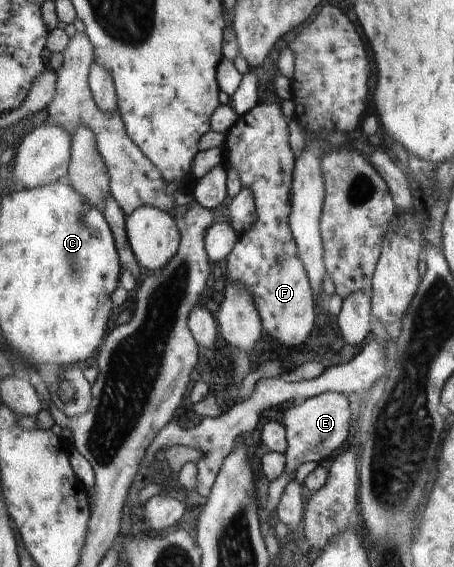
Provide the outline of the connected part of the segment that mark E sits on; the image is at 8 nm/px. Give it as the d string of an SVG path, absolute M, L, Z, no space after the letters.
M327 392L311 397L303 403L293 405L285 411L281 423L286 431L288 443L285 451L286 464L284 472L295 478L295 471L306 461L323 463L331 456L335 449L341 449L349 437L351 429L350 403L346 394L341 392Z

